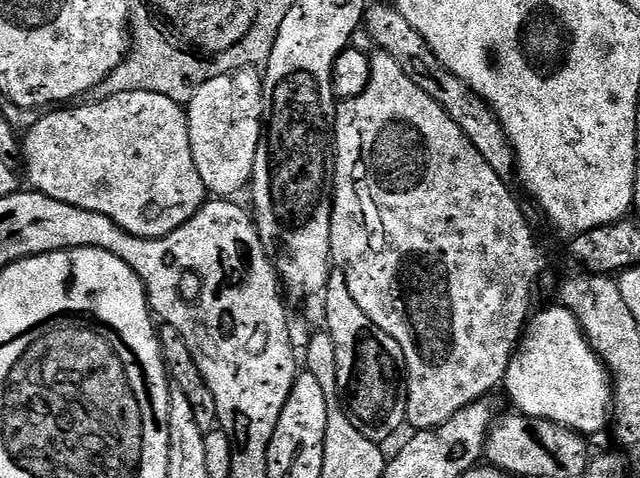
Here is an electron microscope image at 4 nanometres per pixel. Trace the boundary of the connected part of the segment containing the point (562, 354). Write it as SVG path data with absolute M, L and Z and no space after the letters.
M563 304L555 305L529 321L516 353L512 355L512 363L504 373L502 386L508 389L508 396L516 405L513 407L525 418L550 420L579 434L593 436L610 426L612 375L608 373L604 361L592 350L576 317Z

